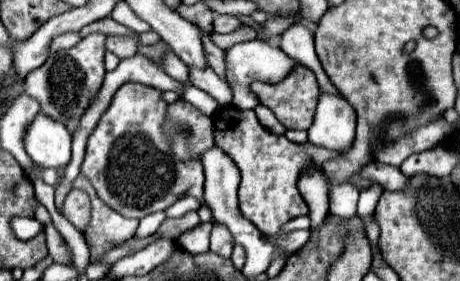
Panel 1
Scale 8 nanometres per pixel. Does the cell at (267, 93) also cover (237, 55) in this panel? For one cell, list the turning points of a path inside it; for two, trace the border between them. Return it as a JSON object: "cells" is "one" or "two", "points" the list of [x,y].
{"cells":"two","points":[[259,103],[258,97],[249,87],[252,82],[258,81],[270,84],[282,82],[299,64]]}

